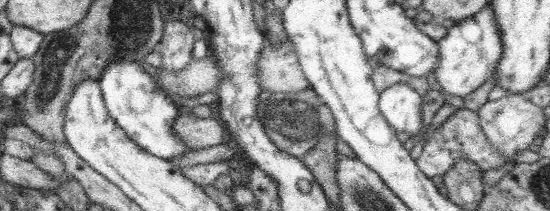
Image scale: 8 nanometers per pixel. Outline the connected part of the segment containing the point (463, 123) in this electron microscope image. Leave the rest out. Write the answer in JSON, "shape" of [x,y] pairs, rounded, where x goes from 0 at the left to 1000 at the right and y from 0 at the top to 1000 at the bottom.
{"shape":[[[847,512],[833,517],[785,626],[785,645],[775,654],[767,725],[755,763],[760,796],[784,844],[811,825],[838,749],[864,768],[864,782],[880,810],[898,806],[918,777],[918,749],[891,682],[875,616],[871,540]]]}

